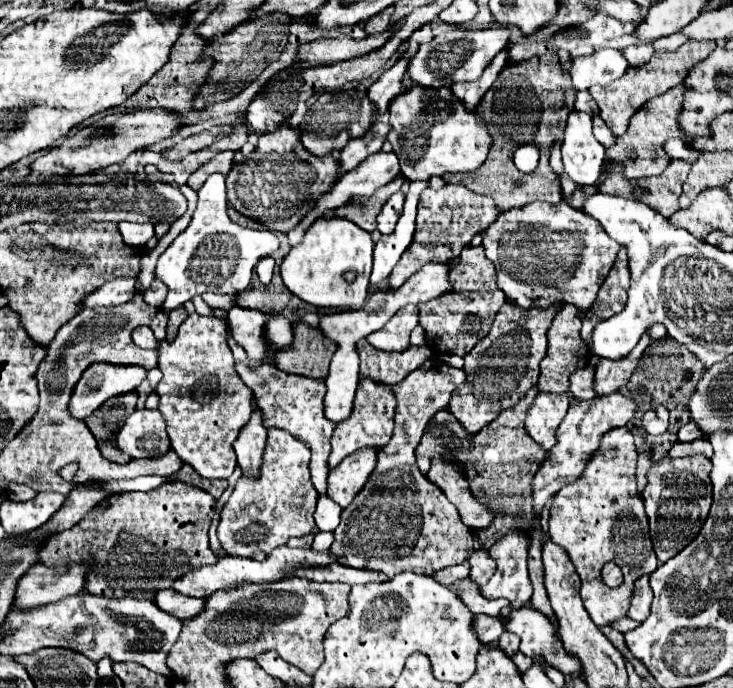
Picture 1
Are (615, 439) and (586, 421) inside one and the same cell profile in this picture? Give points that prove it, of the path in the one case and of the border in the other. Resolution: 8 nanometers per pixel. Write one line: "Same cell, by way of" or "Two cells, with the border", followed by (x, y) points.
Two cells, with the border (577, 480), (587, 468), (587, 463), (590, 463), (590, 460), (594, 457), (603, 435), (606, 435), (607, 431), (626, 427)

